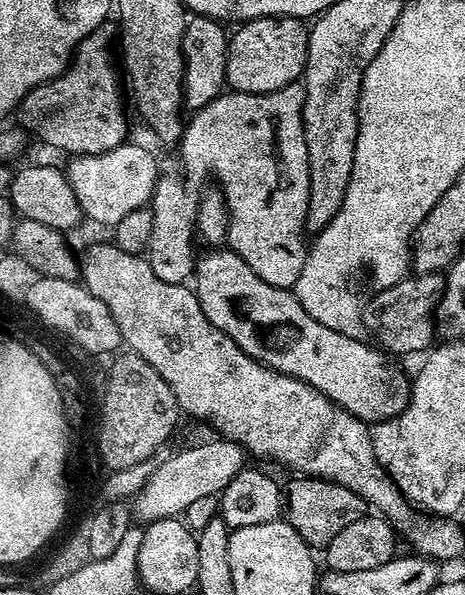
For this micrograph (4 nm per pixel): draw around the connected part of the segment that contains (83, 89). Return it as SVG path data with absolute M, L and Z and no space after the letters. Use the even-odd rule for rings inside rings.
M103 20L76 48L68 67L59 76L25 94L18 116L24 119L23 125L31 135L33 132L50 147L77 155L109 152L129 139L124 96L116 77L118 64L112 61L112 48L114 52L117 40L117 21Z

